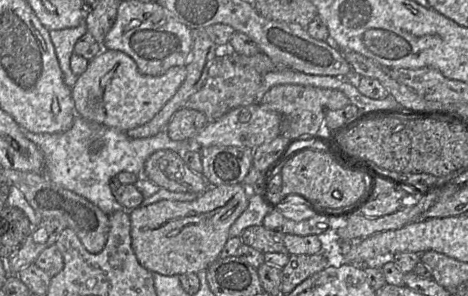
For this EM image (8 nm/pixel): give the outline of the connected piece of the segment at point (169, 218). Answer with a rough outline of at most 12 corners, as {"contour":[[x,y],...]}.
{"contour":[[243,184],[129,211],[137,260],[206,272],[248,207]]}

